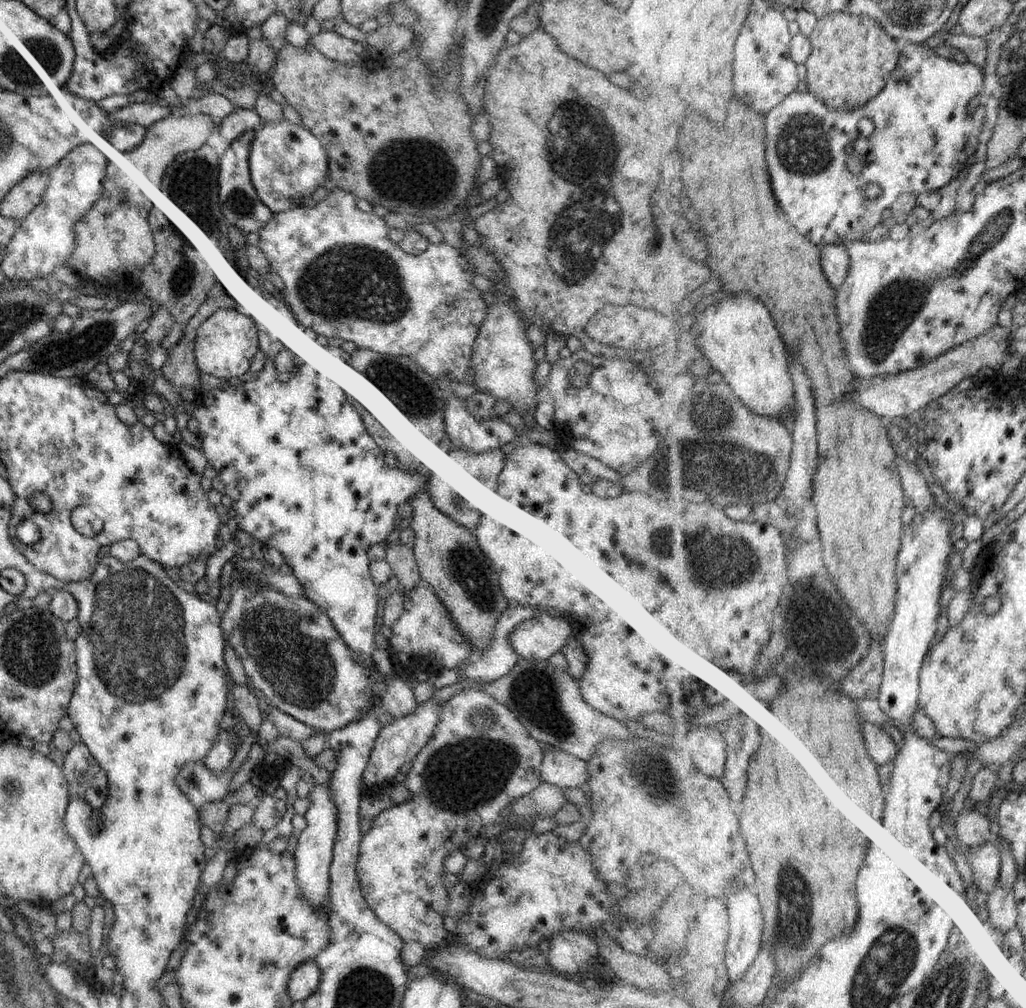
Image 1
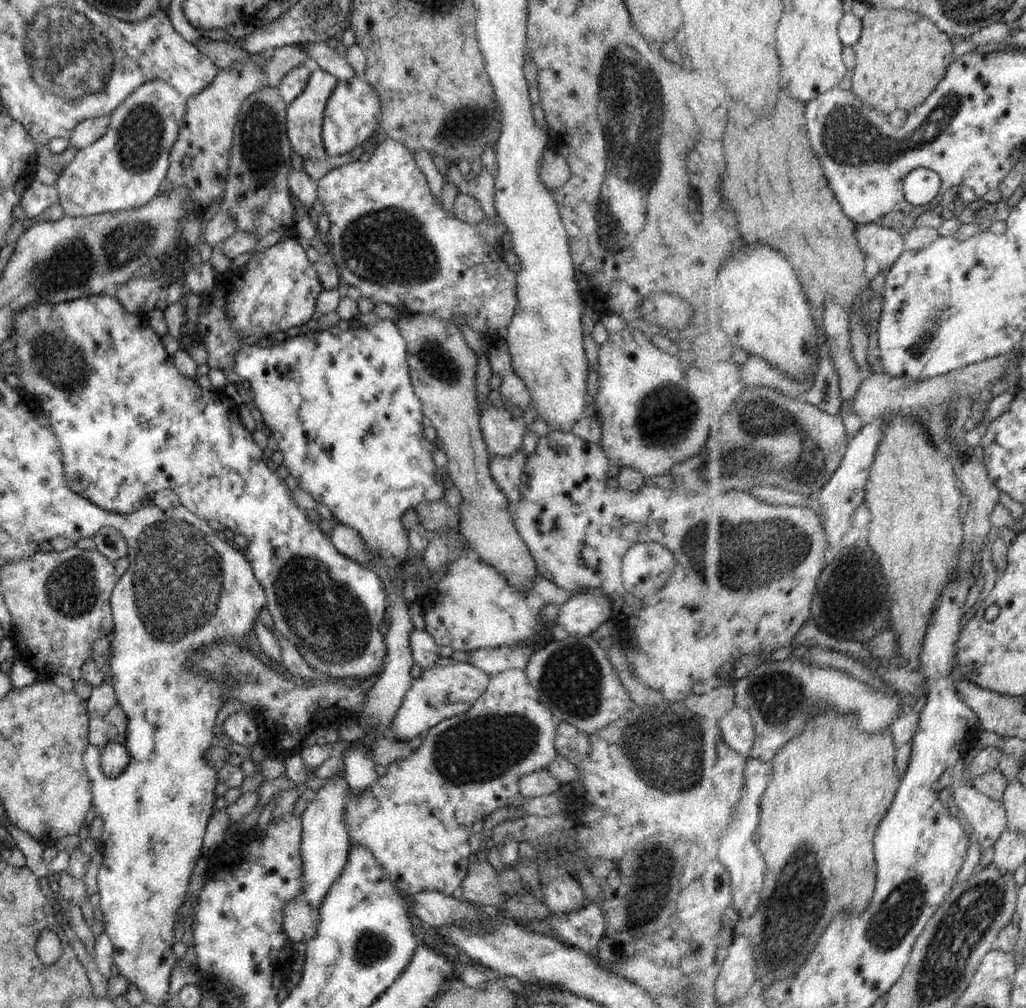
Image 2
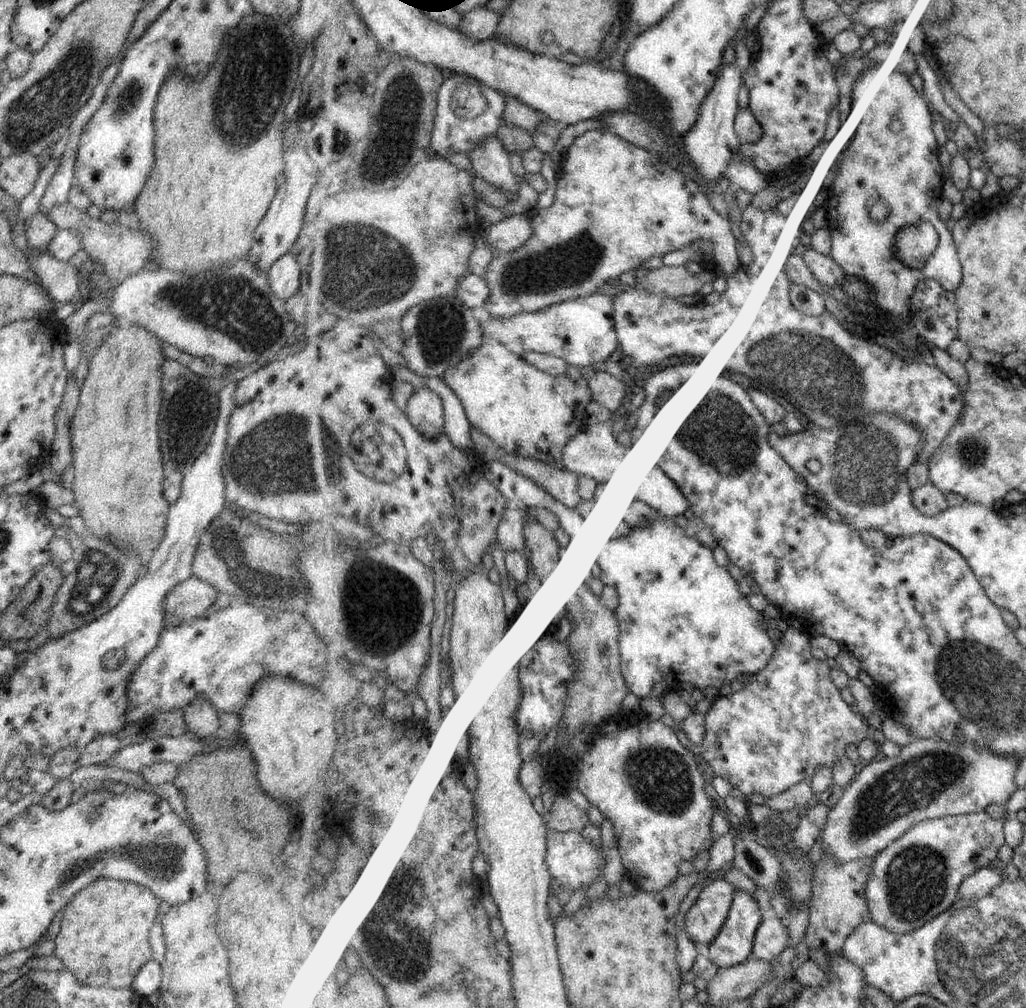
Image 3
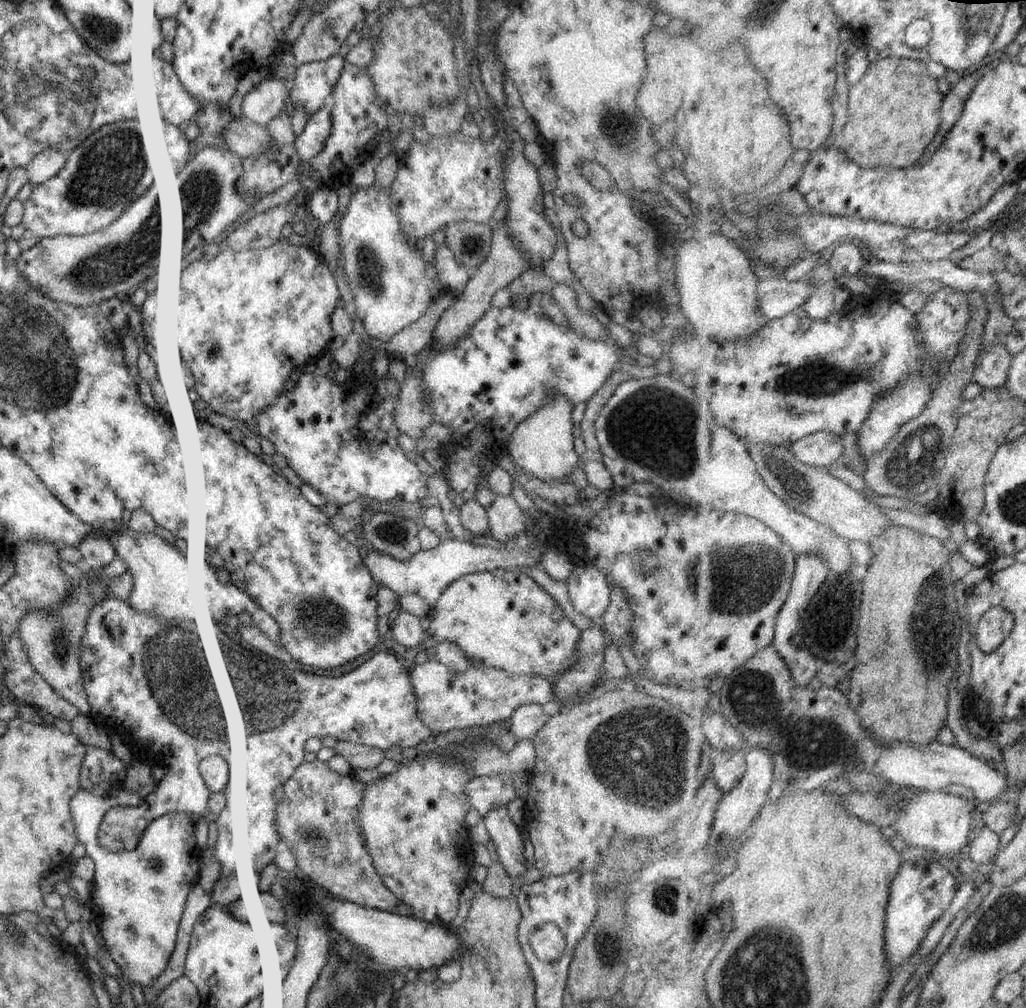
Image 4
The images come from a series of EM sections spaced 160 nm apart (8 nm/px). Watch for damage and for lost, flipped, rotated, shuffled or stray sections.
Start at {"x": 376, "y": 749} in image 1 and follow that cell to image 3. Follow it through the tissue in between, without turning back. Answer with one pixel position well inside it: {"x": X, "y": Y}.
{"x": 579, "y": 332}

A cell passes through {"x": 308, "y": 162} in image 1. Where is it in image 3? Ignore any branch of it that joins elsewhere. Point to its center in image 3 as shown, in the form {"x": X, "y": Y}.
{"x": 703, "y": 922}

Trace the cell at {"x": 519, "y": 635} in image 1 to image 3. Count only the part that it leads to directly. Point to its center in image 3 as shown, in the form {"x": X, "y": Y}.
{"x": 426, "y": 411}

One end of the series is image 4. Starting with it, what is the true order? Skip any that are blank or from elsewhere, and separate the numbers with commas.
4, 3, 2, 1

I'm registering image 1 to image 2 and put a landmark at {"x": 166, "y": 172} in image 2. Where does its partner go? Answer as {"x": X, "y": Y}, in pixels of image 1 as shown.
{"x": 91, "y": 245}

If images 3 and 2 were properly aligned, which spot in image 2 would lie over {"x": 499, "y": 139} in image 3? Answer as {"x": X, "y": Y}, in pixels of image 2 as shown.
{"x": 537, "y": 885}

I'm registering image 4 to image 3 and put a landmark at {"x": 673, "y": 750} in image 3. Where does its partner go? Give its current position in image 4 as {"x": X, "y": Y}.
{"x": 357, "y": 298}

